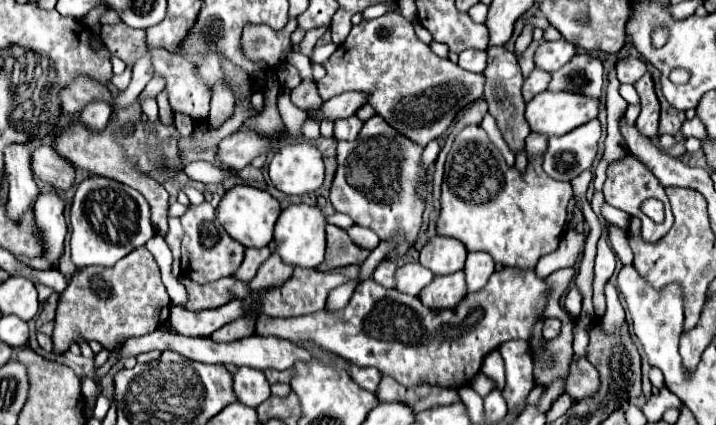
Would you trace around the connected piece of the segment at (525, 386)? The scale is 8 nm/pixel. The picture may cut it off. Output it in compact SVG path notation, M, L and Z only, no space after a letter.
M514 339L498 347L500 355L506 363L506 387L502 395L508 403L508 409L516 409L520 401L532 391L534 375L532 375L532 351L526 341Z

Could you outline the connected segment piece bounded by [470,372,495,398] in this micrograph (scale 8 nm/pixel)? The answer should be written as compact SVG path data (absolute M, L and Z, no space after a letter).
M479 372L471 381L471 387L482 398L486 397L488 393L494 388L495 383L490 378L486 377L482 372Z

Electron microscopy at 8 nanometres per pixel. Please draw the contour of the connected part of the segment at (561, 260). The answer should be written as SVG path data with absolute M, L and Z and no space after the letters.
M568 229L560 241L560 247L550 253L550 255L544 255L538 265L536 265L536 273L540 277L548 277L550 273L558 271L558 269L564 269L564 267L574 267L578 257L584 253L584 241L586 241L586 235L584 233L578 233L574 229Z

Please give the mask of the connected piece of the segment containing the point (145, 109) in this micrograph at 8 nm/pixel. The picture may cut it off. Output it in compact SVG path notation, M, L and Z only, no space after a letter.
M144 99L141 103L142 112L145 114L147 121L152 124L159 119L158 105L156 99Z

